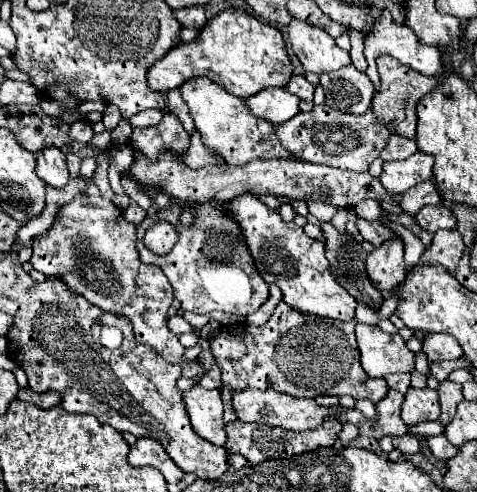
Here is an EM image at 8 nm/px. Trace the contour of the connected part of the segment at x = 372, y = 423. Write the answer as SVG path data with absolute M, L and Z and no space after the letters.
M389 389L387 397L381 399L375 409L377 409L377 417L365 419L363 413L359 413L357 409L347 409L341 415L341 422L351 422L359 427L359 435L363 437L373 437L373 439L381 439L385 435L405 435L407 433L407 425L403 425L399 413L401 413L401 403L403 403L403 395Z

